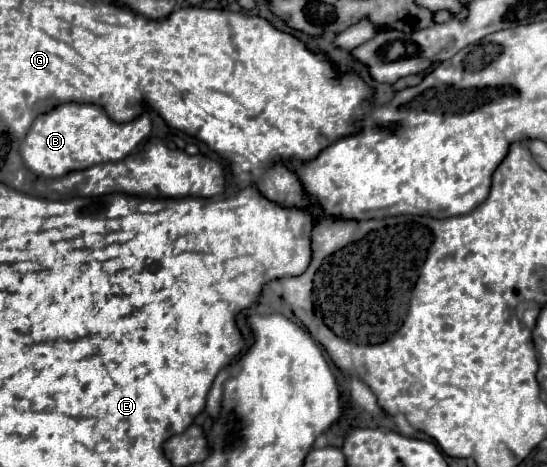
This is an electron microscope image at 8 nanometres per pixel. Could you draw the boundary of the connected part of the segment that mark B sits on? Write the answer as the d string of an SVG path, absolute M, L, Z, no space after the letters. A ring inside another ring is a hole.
M72 101L62 103L50 113L42 113L34 119L30 131L22 141L20 155L32 173L42 177L62 177L76 169L124 159L144 137L148 137L150 131L152 121L148 111L128 123L116 123L100 105Z

